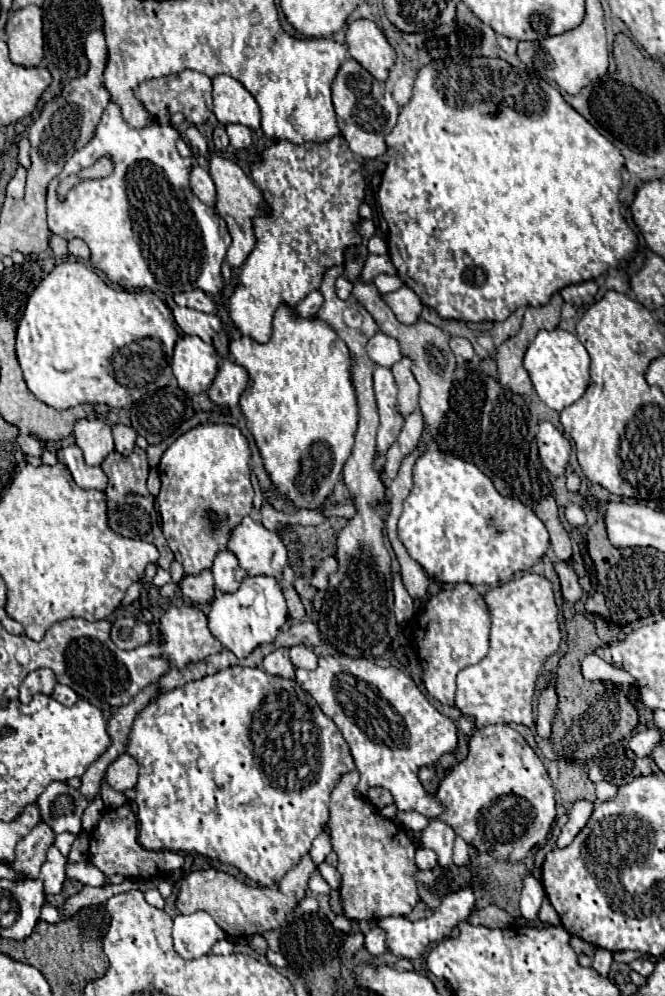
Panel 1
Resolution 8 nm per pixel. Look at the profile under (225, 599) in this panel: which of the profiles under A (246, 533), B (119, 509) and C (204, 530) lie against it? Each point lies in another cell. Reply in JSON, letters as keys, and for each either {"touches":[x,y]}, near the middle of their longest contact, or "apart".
{"A":{"touches":[263,575]},"B":"apart","C":"apart"}

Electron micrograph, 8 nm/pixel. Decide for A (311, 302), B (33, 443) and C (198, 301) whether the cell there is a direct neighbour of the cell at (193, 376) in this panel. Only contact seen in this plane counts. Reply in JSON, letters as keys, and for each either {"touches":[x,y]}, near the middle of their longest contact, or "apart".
{"A":"apart","B":"apart","C":"apart"}

